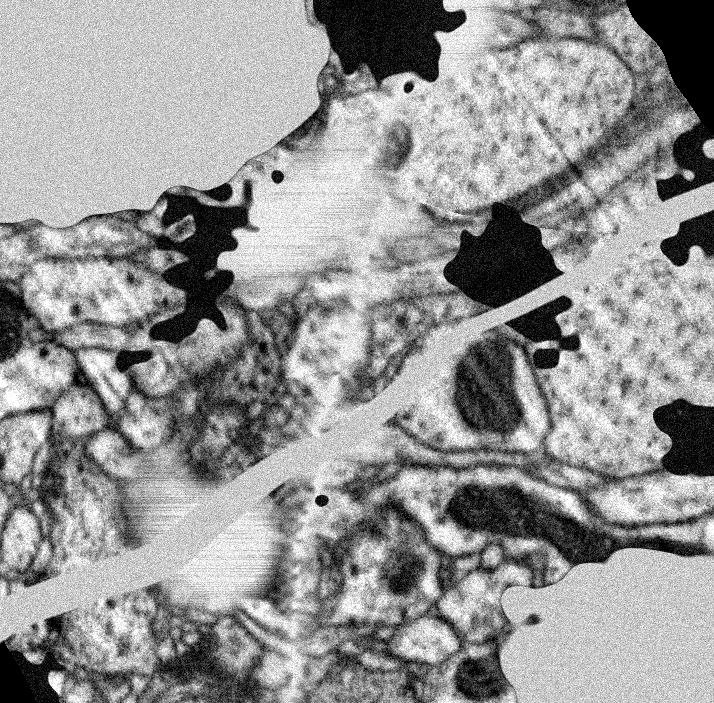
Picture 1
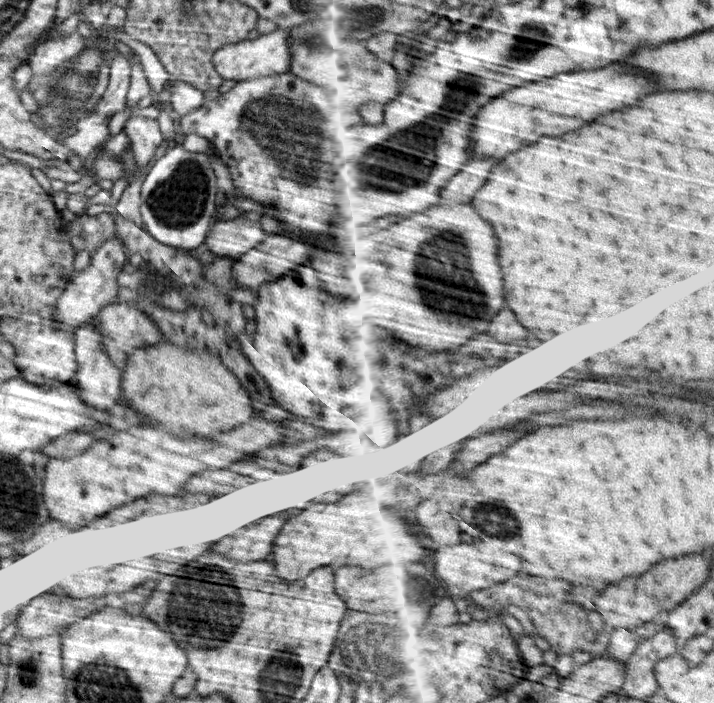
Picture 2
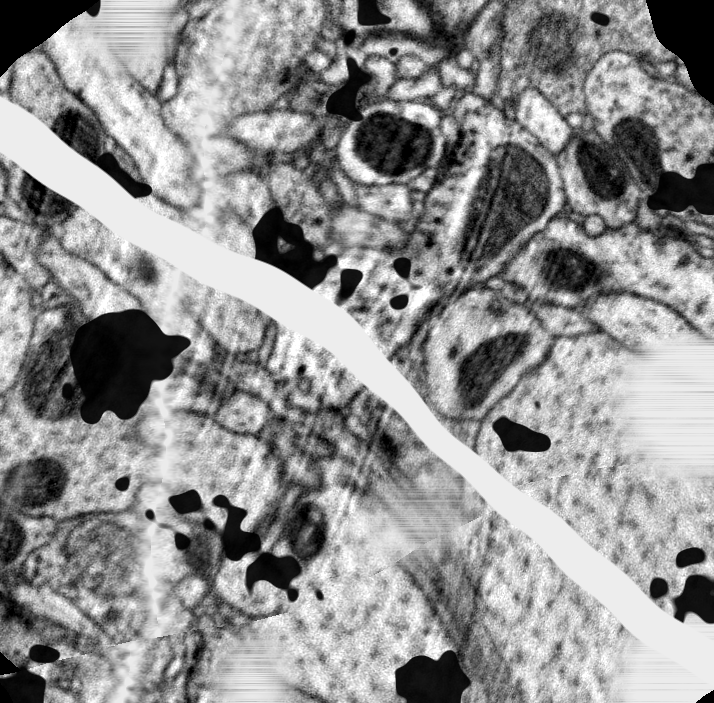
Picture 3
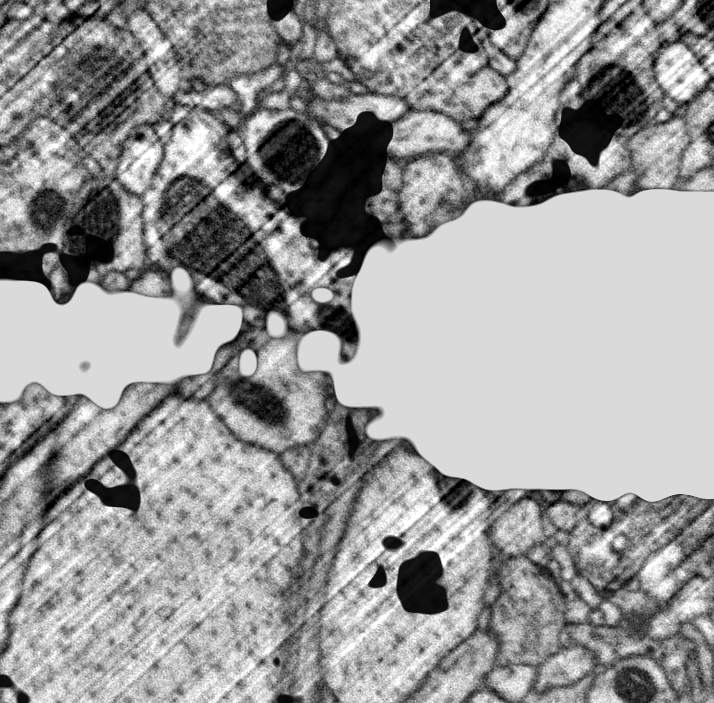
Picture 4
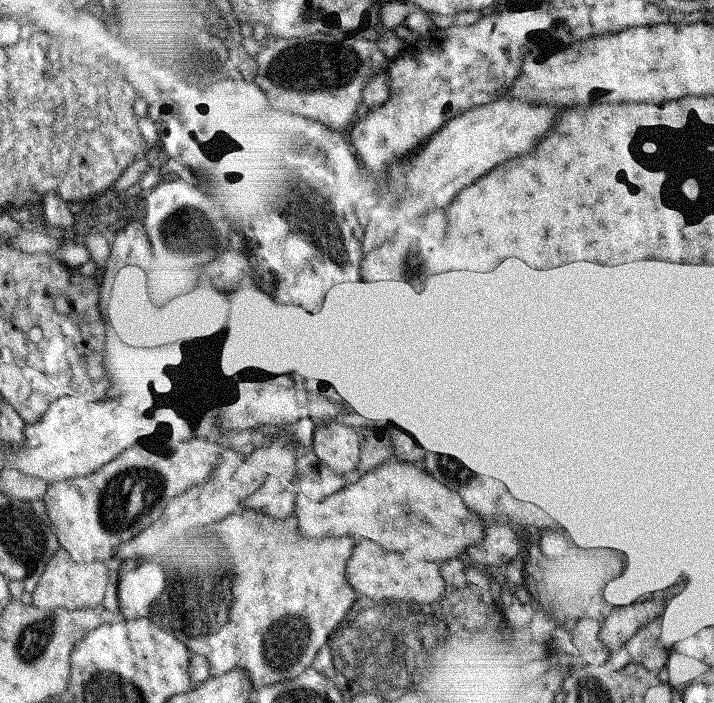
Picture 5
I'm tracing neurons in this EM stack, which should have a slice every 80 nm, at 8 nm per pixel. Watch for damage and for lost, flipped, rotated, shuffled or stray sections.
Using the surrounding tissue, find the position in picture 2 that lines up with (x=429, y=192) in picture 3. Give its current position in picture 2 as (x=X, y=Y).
(x=236, y=204)

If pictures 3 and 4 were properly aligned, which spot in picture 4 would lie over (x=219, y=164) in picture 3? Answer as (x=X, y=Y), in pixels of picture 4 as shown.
(x=445, y=135)

